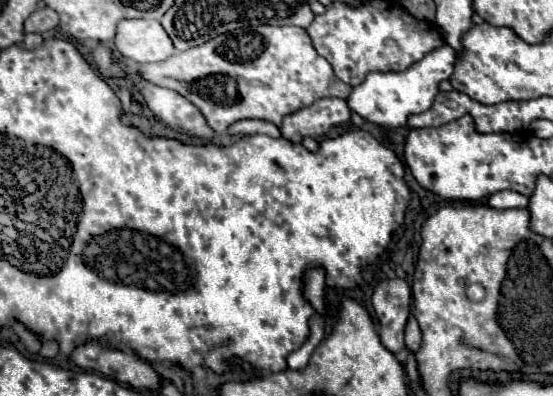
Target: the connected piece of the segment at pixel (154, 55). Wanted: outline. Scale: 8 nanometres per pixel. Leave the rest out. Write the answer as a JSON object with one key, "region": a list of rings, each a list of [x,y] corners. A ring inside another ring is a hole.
{"region":[[[122,19],[114,37],[116,49],[138,63],[156,63],[174,55],[174,43],[158,21]]]}

